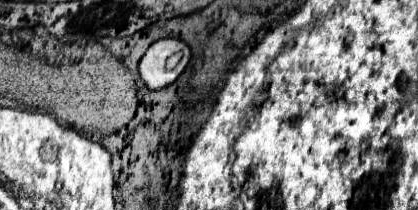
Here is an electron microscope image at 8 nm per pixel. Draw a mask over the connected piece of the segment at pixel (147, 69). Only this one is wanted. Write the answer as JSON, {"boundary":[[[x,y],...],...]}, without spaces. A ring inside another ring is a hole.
{"boundary":[[[177,38],[157,40],[139,60],[139,76],[149,90],[161,90],[179,78],[179,74],[189,64],[189,58],[191,50],[185,42]],[[171,54],[181,54],[181,60],[173,68],[167,68],[167,58]]]}

